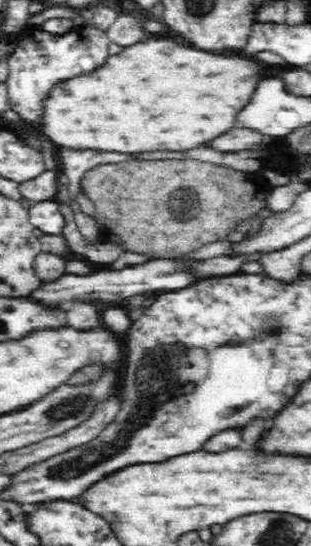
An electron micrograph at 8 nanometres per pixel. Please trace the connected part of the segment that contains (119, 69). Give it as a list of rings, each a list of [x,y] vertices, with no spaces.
[[[147,38],[147,42],[139,42],[133,46],[127,46],[121,54],[107,58],[107,62],[95,70],[95,74],[87,74],[83,78],[75,78],[71,82],[67,82],[67,86],[59,85],[59,90],[55,90],[55,98],[51,98],[51,106],[47,106],[47,126],[43,126],[41,130],[57,144],[67,146],[67,148],[77,148],[77,150],[85,150],[85,148],[93,148],[93,150],[109,150],[109,152],[157,152],[157,150],[171,150],[171,152],[179,152],[179,150],[189,150],[189,148],[197,148],[199,144],[207,144],[215,138],[219,138],[221,134],[229,132],[231,128],[241,128],[243,124],[237,120],[237,114],[251,102],[255,90],[259,88],[259,82],[265,78],[267,68],[259,62],[241,58],[241,56],[227,56],[227,54],[213,54],[207,50],[197,50],[185,44],[179,44],[173,38]]]

